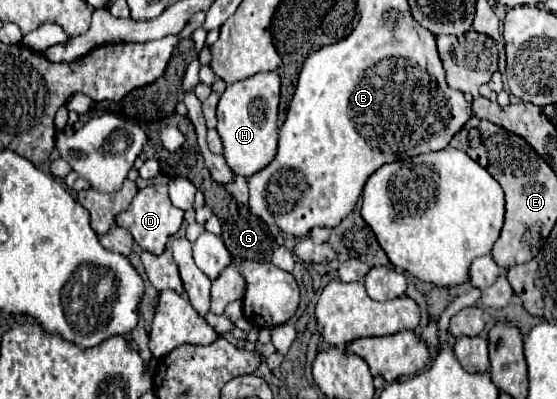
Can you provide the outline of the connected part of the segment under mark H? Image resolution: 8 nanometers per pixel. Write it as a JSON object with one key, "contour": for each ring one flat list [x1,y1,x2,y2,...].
{"contour":[[257,73,257,77,247,77,245,81,237,81,237,83,231,83,227,85,225,93,221,95,219,99,219,105,217,105,217,131,219,131,219,137,223,141,223,157,227,161,227,165,231,167,231,171,235,175,241,175,241,177,251,177,255,175,257,171,261,171,263,167,267,167,271,163,271,159,275,157,277,153,277,107,279,107,279,75,277,73]]}

